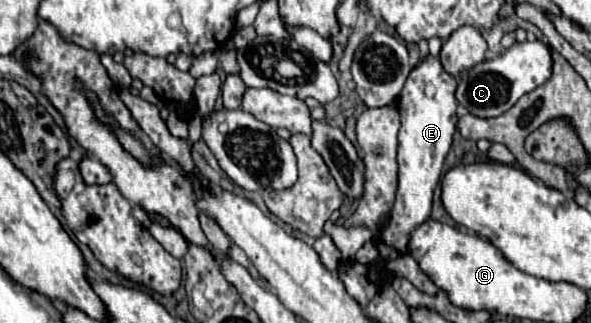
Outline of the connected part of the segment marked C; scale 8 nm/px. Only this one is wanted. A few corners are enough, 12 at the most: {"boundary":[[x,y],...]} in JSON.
{"boundary":[[516,42],[464,70],[456,102],[496,118],[552,74],[548,44]]}

